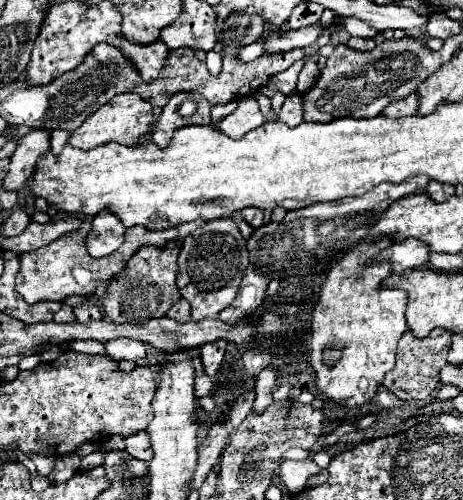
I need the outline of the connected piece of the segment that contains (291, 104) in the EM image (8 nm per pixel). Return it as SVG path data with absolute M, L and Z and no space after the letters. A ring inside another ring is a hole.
M287 95L281 111L279 111L279 121L287 123L289 127L295 127L299 123L303 123L303 101L301 101L301 95Z

